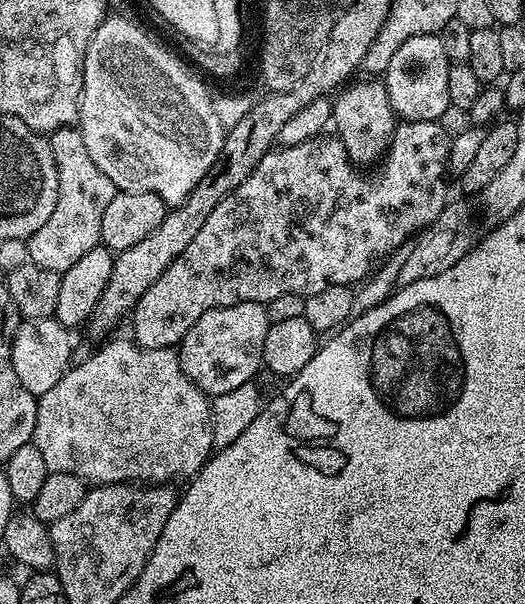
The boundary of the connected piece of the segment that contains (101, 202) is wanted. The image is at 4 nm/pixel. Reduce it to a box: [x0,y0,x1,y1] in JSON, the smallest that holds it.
[26,127,119,274]

